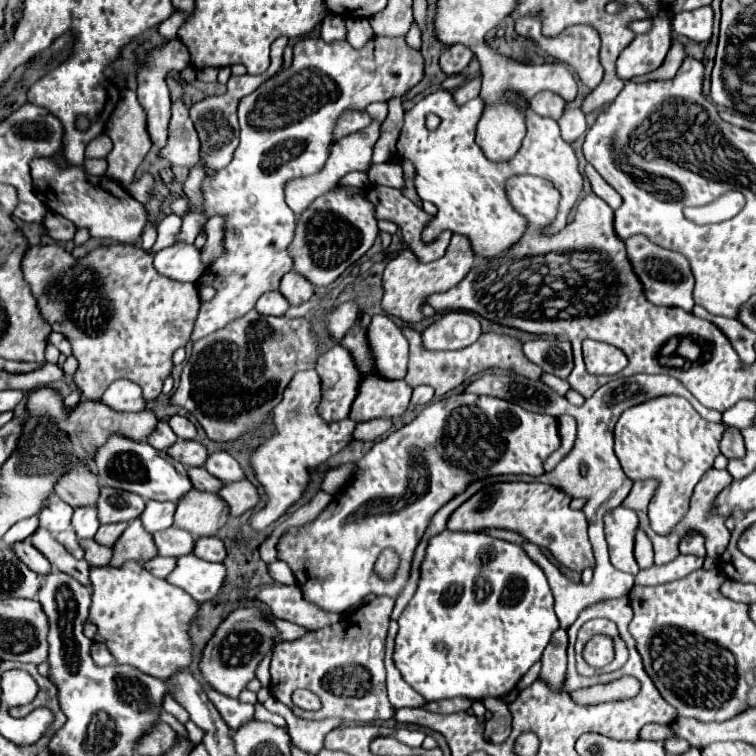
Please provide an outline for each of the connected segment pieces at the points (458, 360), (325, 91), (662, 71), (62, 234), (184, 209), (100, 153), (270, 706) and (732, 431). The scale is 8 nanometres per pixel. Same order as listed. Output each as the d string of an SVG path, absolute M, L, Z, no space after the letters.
M402 327L402 333L408 337L410 343L410 363L408 363L408 385L418 387L418 385L432 385L436 389L436 399L442 399L448 391L456 389L470 377L486 371L486 369L504 369L512 371L516 375L530 377L532 381L542 379L542 369L528 361L522 353L522 341L514 339L510 335L500 335L500 333L482 333L480 339L476 341L474 347L464 347L456 351L428 351L422 347L422 335L414 331L412 327Z
M300 37L294 43L294 59L290 71L280 71L254 93L246 95L238 105L240 121L240 145L234 151L234 159L228 167L220 169L214 177L202 181L202 211L206 217L220 215L226 221L224 255L218 257L208 273L198 281L198 287L216 285L216 297L204 301L194 323L190 341L198 341L212 331L224 327L234 317L248 313L260 295L274 291L280 285L282 275L292 271L292 257L288 255L288 245L294 237L296 215L286 211L284 185L290 179L318 173L328 159L328 147L332 143L332 127L344 109L364 109L374 101L390 101L394 97L404 97L414 89L424 77L422 53L406 43L406 37L372 37L362 49L354 49L348 41L320 41L320 37Z
M672 41L672 47L670 47L668 57L662 63L662 67L648 73L648 75L644 75L644 77L638 77L636 81L668 81L668 79L674 79L674 75L680 69L684 57L686 57L684 55L684 45L680 45L678 41Z
M48 213L44 217L44 225L48 229L48 235L56 241L70 241L74 239L74 233L76 233L76 225L72 221L68 221L66 217L58 215L58 213Z
M182 195L182 197L176 197L174 201L172 201L172 205L170 205L170 209L172 209L172 213L174 215L178 215L178 217L184 217L192 207L190 207L190 199L186 197L186 195Z
M106 133L98 135L96 139L92 139L88 145L86 145L86 157L98 157L98 159L104 159L108 153L112 151L112 141Z
M270 697L264 707L272 713L278 713L286 719L286 729L288 729L288 735L292 737L292 743L296 747L300 747L302 751L306 753L312 753L316 755L320 749L322 749L322 737L340 727L342 721L340 719L324 719L324 721L304 721L300 717L296 717L284 703L276 701L274 697Z
M730 427L728 433L724 433L724 437L720 441L720 453L726 459L742 459L746 455L744 441L742 441L740 431L736 427Z

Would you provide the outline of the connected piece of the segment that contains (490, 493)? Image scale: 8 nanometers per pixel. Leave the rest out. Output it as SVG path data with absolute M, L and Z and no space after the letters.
M503 482L482 487L478 493L474 493L468 501L464 501L448 519L446 529L450 531L480 531L486 527L496 527L496 529L510 529L522 533L530 543L536 543L538 547L548 549L562 565L582 571L584 567L594 567L594 555L592 555L592 545L586 535L586 519L582 510L573 510L568 507L570 497L560 493L556 487L540 482Z

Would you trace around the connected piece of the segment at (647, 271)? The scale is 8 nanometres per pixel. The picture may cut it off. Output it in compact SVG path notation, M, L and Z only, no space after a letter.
M632 235L626 241L626 249L628 249L628 257L632 257L636 275L644 281L644 293L648 295L648 301L652 301L654 305L680 307L684 311L692 311L692 307L694 307L694 299L692 299L694 275L692 275L688 259L684 255L652 243L646 235Z

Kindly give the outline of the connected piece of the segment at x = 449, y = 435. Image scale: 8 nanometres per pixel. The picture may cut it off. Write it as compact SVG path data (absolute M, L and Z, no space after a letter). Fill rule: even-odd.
M462 393L430 403L414 421L378 441L358 461L358 477L346 483L332 505L328 505L314 523L304 529L292 529L292 533L286 533L280 539L280 559L294 571L304 599L316 603L324 611L344 613L362 603L368 593L396 597L408 579L412 553L440 505L464 491L464 487L474 479L510 473L526 473L534 477L542 475L544 461L560 447L560 443L558 421L554 417L526 411L520 405L498 397ZM384 549L392 549L400 557L400 565L392 579L382 579L374 571L374 563Z

